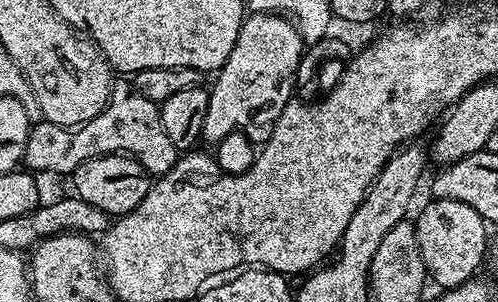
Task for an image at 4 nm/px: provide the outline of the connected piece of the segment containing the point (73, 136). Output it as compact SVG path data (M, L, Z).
M127 80L116 81L112 85L105 109L82 126L72 128L46 120L36 121L29 132L23 162L31 172L47 171L67 176L85 160L98 158L100 154L125 154L135 158L152 176L169 172L169 168L173 168L173 164L181 157L180 151L175 149L173 140L169 140L165 127L161 124L159 103L141 96L134 81Z

